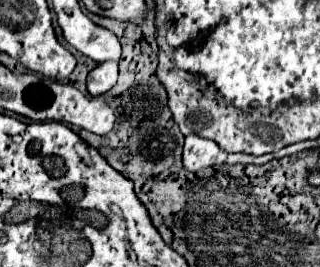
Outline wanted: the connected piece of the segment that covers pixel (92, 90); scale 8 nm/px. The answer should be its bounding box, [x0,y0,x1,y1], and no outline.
[88,61,118,97]

